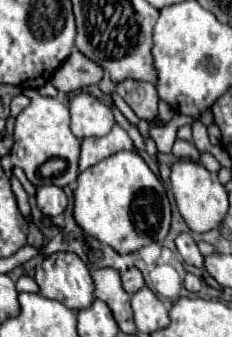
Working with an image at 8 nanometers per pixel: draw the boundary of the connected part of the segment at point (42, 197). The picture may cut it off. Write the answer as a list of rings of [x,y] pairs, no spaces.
[[[54,185],[40,187],[36,193],[36,201],[38,201],[38,209],[46,217],[56,217],[66,209],[66,193]]]

